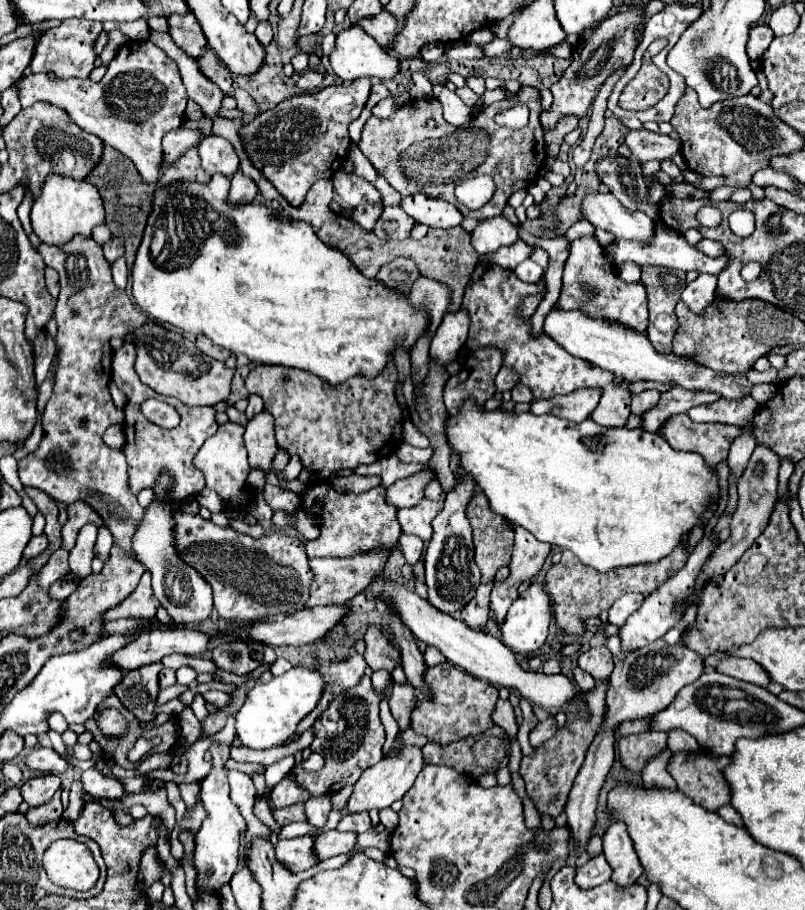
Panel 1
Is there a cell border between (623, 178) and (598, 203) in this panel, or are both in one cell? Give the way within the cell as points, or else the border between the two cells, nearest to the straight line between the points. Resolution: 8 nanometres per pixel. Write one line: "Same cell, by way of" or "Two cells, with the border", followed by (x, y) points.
Two cells, with the border (610, 192), (628, 210), (632, 212), (640, 211), (649, 216), (654, 222)

